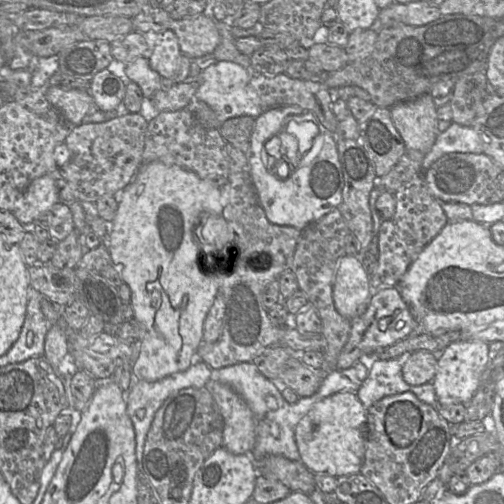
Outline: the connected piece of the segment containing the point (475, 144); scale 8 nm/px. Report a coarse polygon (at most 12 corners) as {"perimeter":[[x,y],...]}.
{"perimeter":[[454,122],[439,133],[422,174],[443,155],[483,153],[473,127]]}

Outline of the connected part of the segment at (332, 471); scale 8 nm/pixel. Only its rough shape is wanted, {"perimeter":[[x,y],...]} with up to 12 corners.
{"perimeter":[[356,393],[316,402],[295,428],[314,474],[361,473],[367,409]]}

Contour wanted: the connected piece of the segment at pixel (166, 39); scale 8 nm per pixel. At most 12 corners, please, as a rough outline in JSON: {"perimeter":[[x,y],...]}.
{"perimeter":[[176,34],[158,35],[149,63],[162,78],[179,71]]}

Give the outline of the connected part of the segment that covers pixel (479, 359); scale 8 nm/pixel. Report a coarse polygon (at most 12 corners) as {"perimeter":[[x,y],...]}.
{"perimeter":[[462,339],[437,360],[437,403],[469,402],[488,366],[489,343]]}

